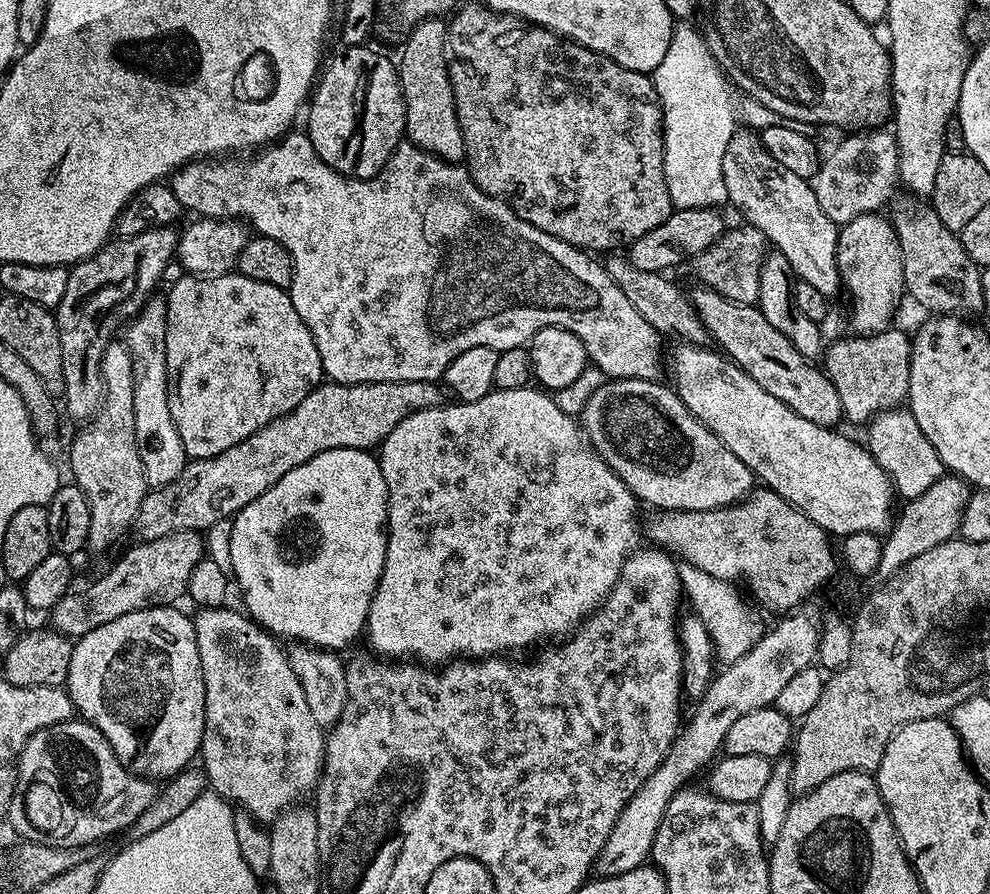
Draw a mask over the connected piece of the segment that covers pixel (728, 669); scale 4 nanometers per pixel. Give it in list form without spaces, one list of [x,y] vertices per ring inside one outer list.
[[[799,611],[777,619],[780,621],[769,632],[765,631],[744,657],[721,667],[713,675],[707,691],[695,703],[697,706],[692,717],[689,720],[687,717],[683,728],[676,733],[672,749],[624,807],[614,830],[610,832],[610,838],[606,840],[606,846],[596,859],[594,872],[597,877],[617,876],[626,874],[626,870],[645,867],[652,855],[658,826],[662,826],[666,806],[670,806],[674,794],[691,781],[688,780],[691,776],[704,767],[707,769],[717,759],[724,747],[726,734],[730,734],[730,726],[734,726],[742,714],[750,714],[750,710],[773,707],[786,682],[790,682],[798,670],[806,670],[817,659],[820,646],[818,620],[816,624],[810,613]]]

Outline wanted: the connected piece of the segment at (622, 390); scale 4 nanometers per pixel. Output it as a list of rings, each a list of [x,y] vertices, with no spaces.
[[[609,379],[600,389],[595,390],[594,394],[590,395],[584,409],[578,415],[578,419],[584,429],[584,435],[591,442],[592,449],[602,457],[606,462],[606,466],[610,466],[610,470],[614,470],[614,474],[618,474],[618,478],[622,478],[622,482],[626,482],[626,486],[635,494],[637,501],[644,503],[645,500],[646,503],[653,504],[656,507],[653,509],[667,510],[669,512],[701,512],[702,510],[725,508],[728,504],[737,504],[749,492],[753,491],[754,477],[752,471],[748,469],[746,462],[742,462],[742,458],[738,458],[738,454],[731,452],[697,416],[690,414],[690,410],[681,402],[675,391],[667,383],[665,384],[654,380]]]

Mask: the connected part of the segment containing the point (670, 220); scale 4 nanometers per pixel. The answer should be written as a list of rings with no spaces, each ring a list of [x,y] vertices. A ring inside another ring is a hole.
[[[677,208],[662,222],[662,226],[654,226],[642,238],[627,245],[628,260],[638,266],[638,270],[667,273],[668,268],[676,268],[679,264],[695,261],[696,257],[706,251],[726,231],[726,223],[719,216],[716,208]]]

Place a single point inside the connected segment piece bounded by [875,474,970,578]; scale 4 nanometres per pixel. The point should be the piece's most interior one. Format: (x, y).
(932, 518)

